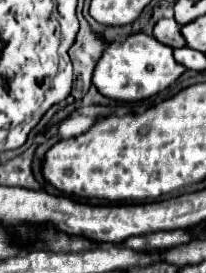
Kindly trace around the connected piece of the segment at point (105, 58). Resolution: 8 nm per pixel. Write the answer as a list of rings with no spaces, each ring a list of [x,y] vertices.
[[[135,33],[135,35],[129,35],[125,41],[111,43],[109,49],[105,49],[105,53],[101,55],[95,67],[93,83],[99,89],[99,93],[109,99],[141,101],[167,89],[183,73],[185,73],[185,67],[173,59],[171,47],[159,43],[153,35]]]

